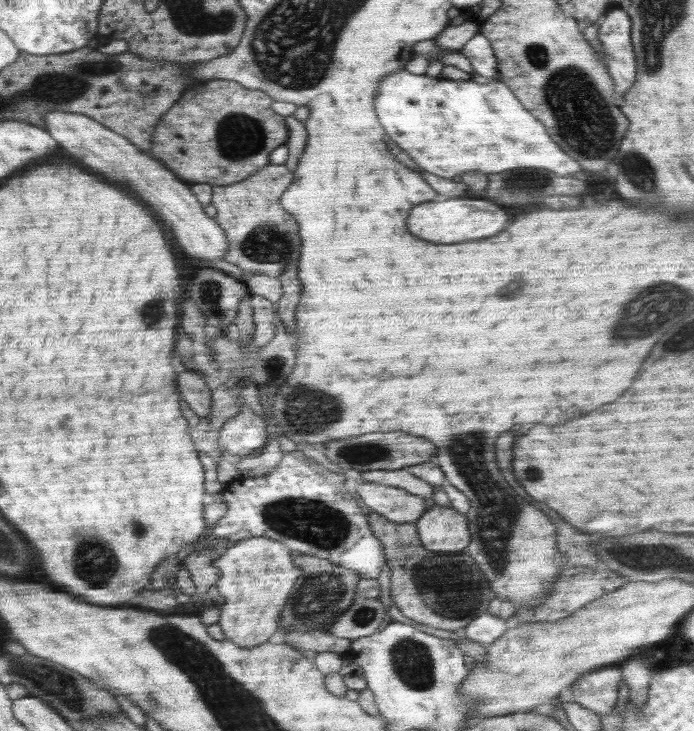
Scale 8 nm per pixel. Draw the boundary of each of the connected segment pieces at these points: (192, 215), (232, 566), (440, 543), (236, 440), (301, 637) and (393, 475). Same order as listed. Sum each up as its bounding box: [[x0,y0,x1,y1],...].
[[44,111,228,262],[212,536,302,649],[414,505,470,553],[218,402,268,457],[284,630,353,654],[360,468,434,500]]

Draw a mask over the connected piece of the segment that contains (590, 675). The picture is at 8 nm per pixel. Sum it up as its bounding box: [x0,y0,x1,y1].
[570,665,623,715]

